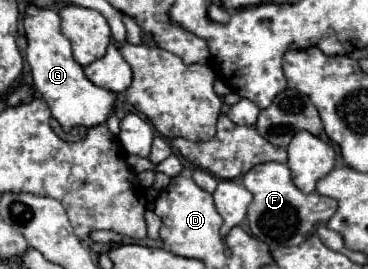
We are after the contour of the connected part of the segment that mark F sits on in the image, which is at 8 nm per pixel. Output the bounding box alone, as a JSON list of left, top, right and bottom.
[242,162,336,248]

